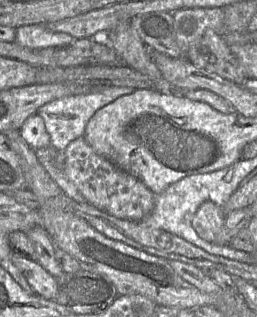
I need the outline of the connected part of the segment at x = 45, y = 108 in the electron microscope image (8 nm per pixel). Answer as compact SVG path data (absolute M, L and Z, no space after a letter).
M110 87L93 93L63 97L41 106L36 114L45 122L46 130L51 139L50 147L58 151L56 166L64 169L64 151L72 141L83 136L87 123L99 109L123 96L134 93L136 90L132 87Z

